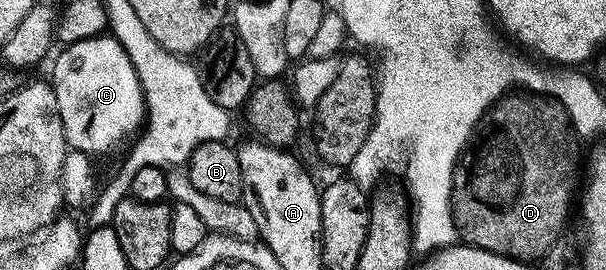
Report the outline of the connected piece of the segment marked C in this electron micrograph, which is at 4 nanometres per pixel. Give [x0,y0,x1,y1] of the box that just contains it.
[51,34,146,157]

